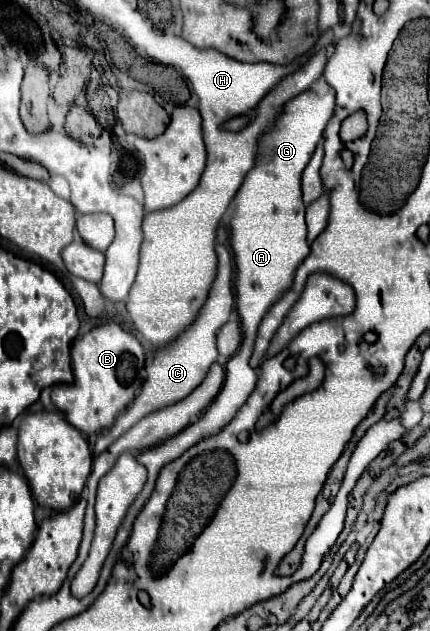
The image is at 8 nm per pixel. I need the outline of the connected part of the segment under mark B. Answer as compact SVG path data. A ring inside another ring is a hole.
M109 320L95 326L83 338L77 338L70 350L71 368L73 368L73 382L71 384L55 384L51 390L51 400L57 410L65 414L65 418L83 434L95 434L109 428L115 416L135 398L143 380L145 380L145 352L139 340L125 330L121 324Z

